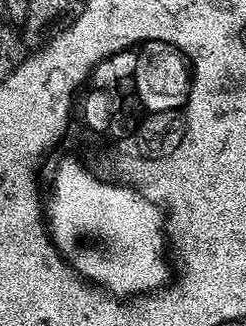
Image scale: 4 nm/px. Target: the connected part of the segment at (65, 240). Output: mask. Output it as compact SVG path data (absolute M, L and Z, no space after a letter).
M75 158L61 159L51 178L51 195L48 198L46 195L45 198L45 221L59 254L88 282L120 300L163 289L173 274L163 211L152 204L140 190L134 190L118 181L106 182L86 166L86 161L83 162L78 162Z

